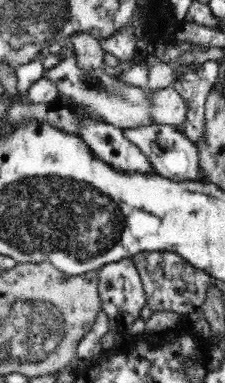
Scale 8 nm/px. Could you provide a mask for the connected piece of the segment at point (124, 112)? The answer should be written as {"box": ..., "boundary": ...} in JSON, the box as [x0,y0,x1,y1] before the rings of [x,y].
{"box":[45,53,189,129],"boundary":[[[67,53],[65,59],[61,59],[59,65],[45,71],[45,79],[51,81],[57,87],[57,93],[61,97],[69,97],[75,105],[89,109],[93,115],[101,117],[105,123],[119,127],[119,129],[139,129],[147,125],[169,125],[181,129],[187,121],[189,105],[181,97],[181,93],[171,85],[167,89],[151,91],[147,85],[133,85],[129,81],[117,79],[111,73],[107,73],[103,67],[99,69],[83,69],[77,63],[77,57]]]}

